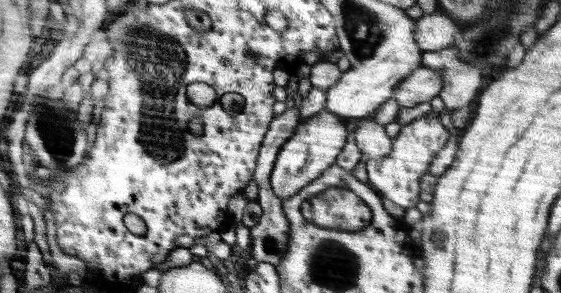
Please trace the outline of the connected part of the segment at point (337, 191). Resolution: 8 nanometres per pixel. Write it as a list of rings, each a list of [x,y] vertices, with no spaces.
[[[330,187],[309,198],[301,211],[310,223],[344,231],[361,230],[370,224],[372,217],[363,197],[340,187]]]

